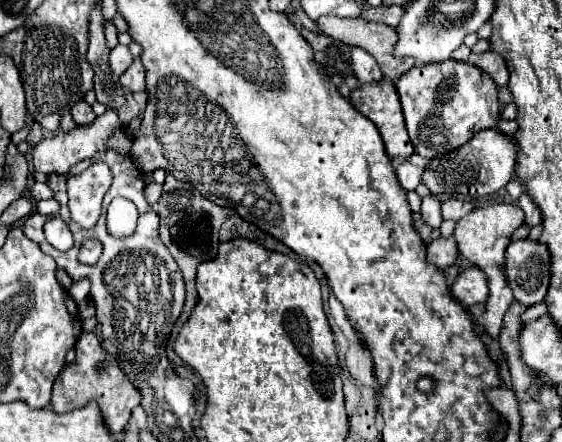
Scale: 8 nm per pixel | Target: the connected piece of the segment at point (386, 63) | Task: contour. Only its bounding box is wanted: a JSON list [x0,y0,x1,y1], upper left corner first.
[317,16,413,82]

